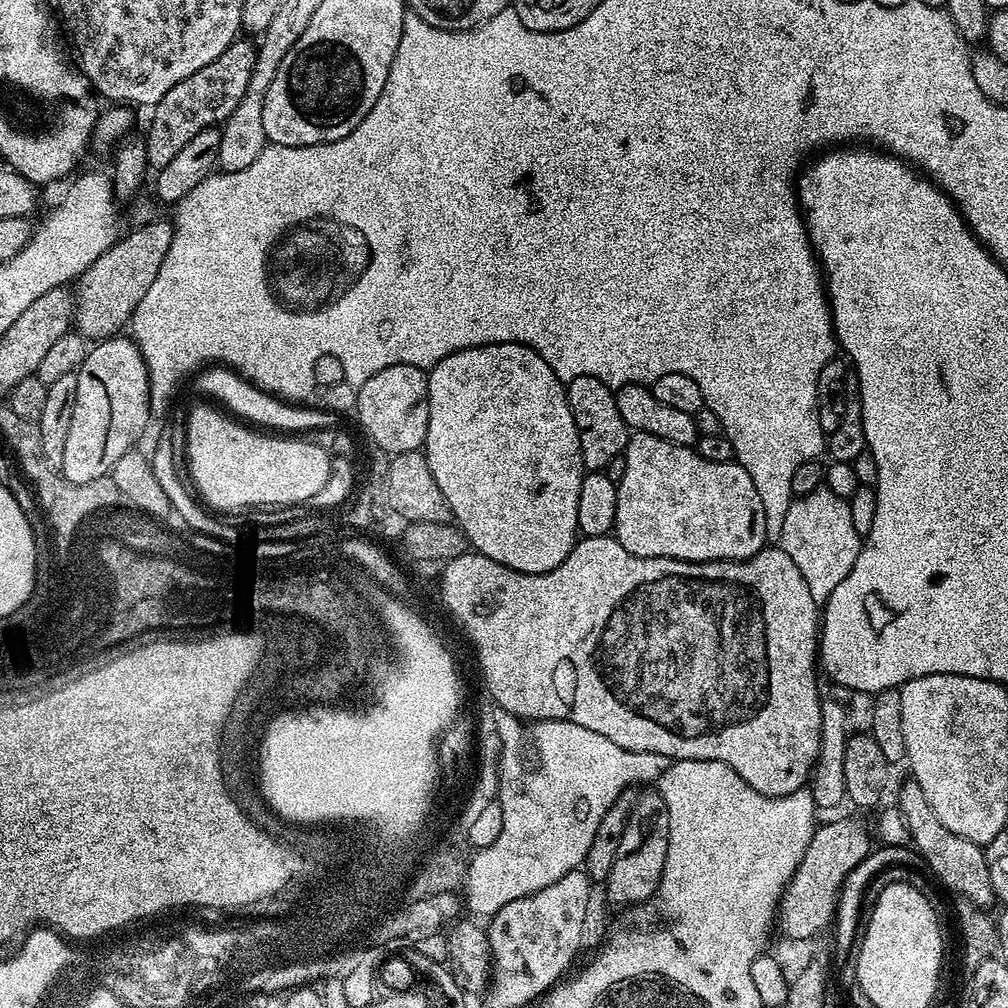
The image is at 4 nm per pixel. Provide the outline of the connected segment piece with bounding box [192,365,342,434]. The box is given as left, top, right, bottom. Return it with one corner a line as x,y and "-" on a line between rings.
209,365
199,369
193,375
192,382
200,393
218,400
216,402
235,417
260,428
286,434
304,434
312,429
335,428
342,420
339,413
330,412
326,408
304,408
308,406
283,401
271,393
262,391
226,366

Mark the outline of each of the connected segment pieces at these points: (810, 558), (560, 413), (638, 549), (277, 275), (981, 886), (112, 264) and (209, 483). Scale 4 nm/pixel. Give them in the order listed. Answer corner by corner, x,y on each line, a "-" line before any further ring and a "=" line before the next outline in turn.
821,486
808,495
795,497
786,512
778,544
797,566
811,590
816,603
823,604
835,586
845,580
860,553
862,538
856,532
848,506
849,501
838,498
=
487,344
477,348
458,350
442,362
438,362
428,372
428,429
422,449
426,462
430,466
430,474
434,474
434,482
438,482
438,490
442,490
442,498
452,511
455,527
463,532
469,545
481,552
486,558
506,566
510,570
518,570
526,574
538,574
554,570
570,554
578,539
578,490
582,490
582,478
586,471
582,462
582,450
578,438
578,426
574,422
574,414
568,405
568,393
565,381
558,379
554,370
542,362
542,358
525,344
=
632,432
628,437
628,444
624,448
622,465
624,469
618,475
618,514
616,515
616,527
614,535
616,541
630,554
642,558
678,558
686,562
710,562
711,560
749,560
754,554
758,554
766,546
768,535
766,534
766,510
762,510
762,498
758,498
758,490
754,490
754,478
746,474
746,470
735,462
706,462
696,453
695,447
666,442
662,438
654,438
654,434
645,432
=
316,212
316,216
291,220
272,236
272,244
264,252
264,289
279,312
288,316
320,316
328,308
335,309
364,280
372,260
376,260
376,251
361,228
340,220
340,216
=
913,778
906,779
897,794
895,803
908,827
908,840
914,845
919,859
932,867
932,872
957,897
966,899
981,910
991,909
994,904
992,887
990,886
990,872
986,870
984,848
981,845
958,837
951,833
938,820
934,810
927,804
927,800
918,782
=
171,219
152,220
124,237
117,239
111,248
105,250
96,260
89,263
86,271
78,277
74,288
74,324
81,336
89,342
99,342
115,336
121,331
123,324
127,325
136,313
138,302
146,298
146,290
158,278
158,270
162,270
162,262
166,262
166,254
170,250
172,230
174,224
=
212,407
196,408
188,416
188,468
192,471
191,483
194,488
196,483
195,491
202,500
204,495
205,505
213,504
216,508
252,508
255,504
300,504
303,500
304,503
310,502
314,494
326,486
326,478
330,478
332,473
332,456
326,450
311,445
304,438
285,438
280,434
253,430
225,414
219,407

